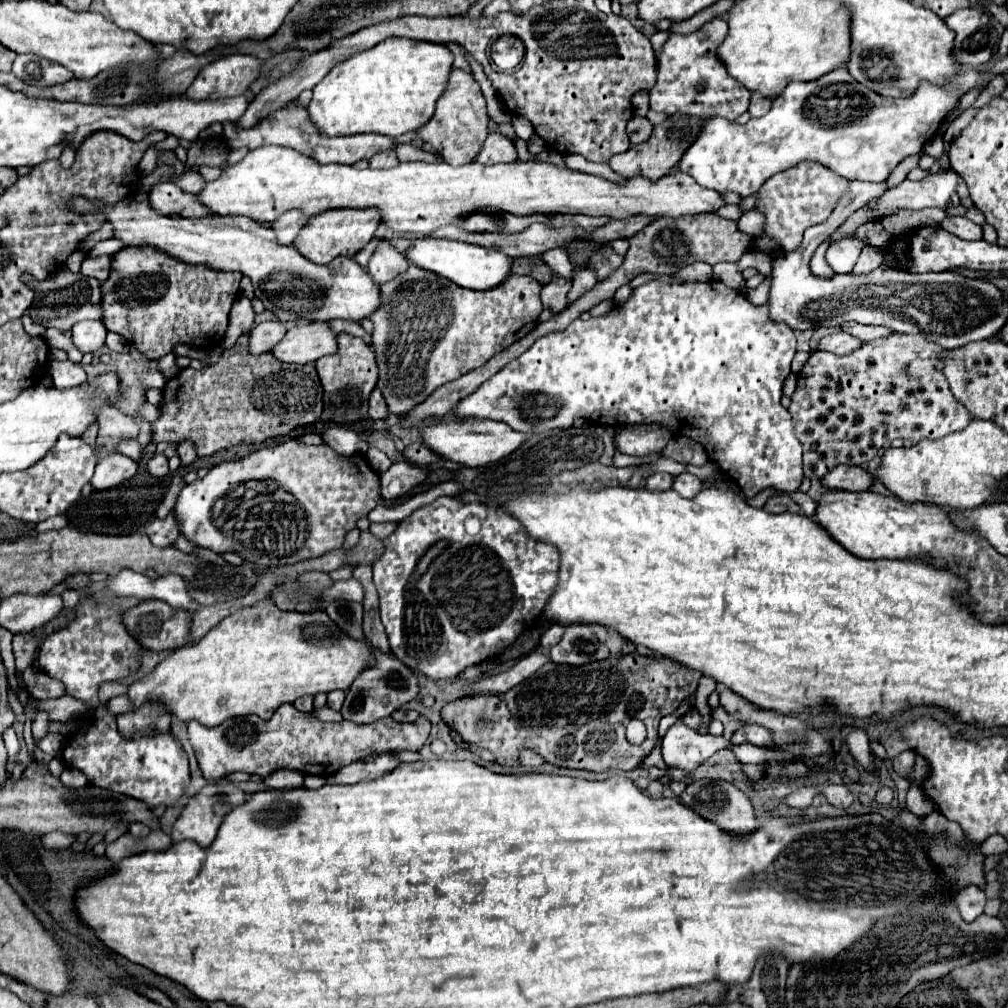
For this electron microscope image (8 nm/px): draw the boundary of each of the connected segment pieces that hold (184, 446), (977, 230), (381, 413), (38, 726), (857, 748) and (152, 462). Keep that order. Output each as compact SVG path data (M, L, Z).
M179 443L179 447L177 447L177 453L179 453L179 457L181 457L181 467L187 467L187 465L191 465L193 461L195 461L195 447L191 447L191 443Z
M947 215L941 221L941 227L953 235L957 235L959 239L967 239L967 241L975 241L975 239L983 239L983 231L981 225L975 225L973 221L969 221L967 217L953 217Z
M375 389L369 397L369 415L371 415L371 419L385 419L389 415L387 403L385 403L383 393L379 389Z
M37 711L37 717L33 719L33 741L37 745L37 741L41 741L49 731L49 713L47 711Z
M853 729L847 733L847 749L849 753L853 755L853 759L869 773L873 773L871 769L871 751L869 751L869 737L865 731L859 731L859 729Z
M153 455L147 463L147 471L155 477L165 477L169 475L169 469L167 469L167 457L165 455Z

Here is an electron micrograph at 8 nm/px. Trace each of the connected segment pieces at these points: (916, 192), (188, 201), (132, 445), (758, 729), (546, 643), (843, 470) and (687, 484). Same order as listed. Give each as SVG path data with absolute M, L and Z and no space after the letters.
M953 169L931 173L917 183L905 179L901 185L897 185L895 189L889 189L881 195L881 199L877 203L875 219L897 213L899 209L937 207L937 209L945 211L951 203L951 195L957 193L957 185L961 181L963 181L963 177Z
M157 183L151 193L149 193L149 205L159 213L159 215L181 215L181 217L203 217L211 215L195 203L195 195L183 193L179 187L173 183Z
M119 439L115 451L123 453L123 455L127 455L127 457L131 457L131 459L141 459L141 455L153 453L153 451L155 451L155 445L149 445L147 449L141 449L135 439Z
M743 725L731 737L731 743L735 743L735 745L745 743L745 741L751 745L757 745L757 747L771 747L773 745L771 731L761 725Z
M551 625L547 631L542 635L540 645L544 648L551 648L561 640L565 629L559 625Z
M837 465L821 479L821 485L829 491L865 491L869 489L871 481L873 481L873 475L863 471L861 467Z
M681 473L673 481L673 489L683 497L693 497L695 493L699 493L703 489L703 483L701 483L701 479L697 479L691 473Z

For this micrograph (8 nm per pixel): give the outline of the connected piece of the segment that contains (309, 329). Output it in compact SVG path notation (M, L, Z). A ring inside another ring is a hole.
M327 323L293 325L287 329L285 337L271 349L275 359L295 365L313 363L323 355L333 355L335 351L335 333L327 327Z

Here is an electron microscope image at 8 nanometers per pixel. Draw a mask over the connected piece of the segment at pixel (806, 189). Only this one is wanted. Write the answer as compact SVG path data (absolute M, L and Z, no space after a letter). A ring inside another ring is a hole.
M801 161L799 165L773 175L757 191L755 209L765 217L763 233L769 235L785 253L797 251L807 227L819 225L829 219L837 203L847 195L849 181L835 171L815 161Z

